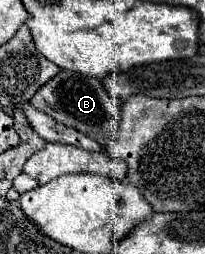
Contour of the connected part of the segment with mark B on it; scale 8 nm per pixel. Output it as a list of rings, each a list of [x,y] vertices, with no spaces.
[[[60,70],[58,76],[54,76],[50,82],[46,82],[36,92],[36,96],[32,96],[30,104],[34,104],[34,108],[42,110],[44,114],[52,116],[54,120],[64,122],[70,128],[76,128],[78,132],[82,132],[82,134],[98,140],[98,142],[114,140],[114,136],[118,132],[122,100],[110,98],[108,92],[102,86],[98,86],[96,78],[88,78],[82,74]]]

